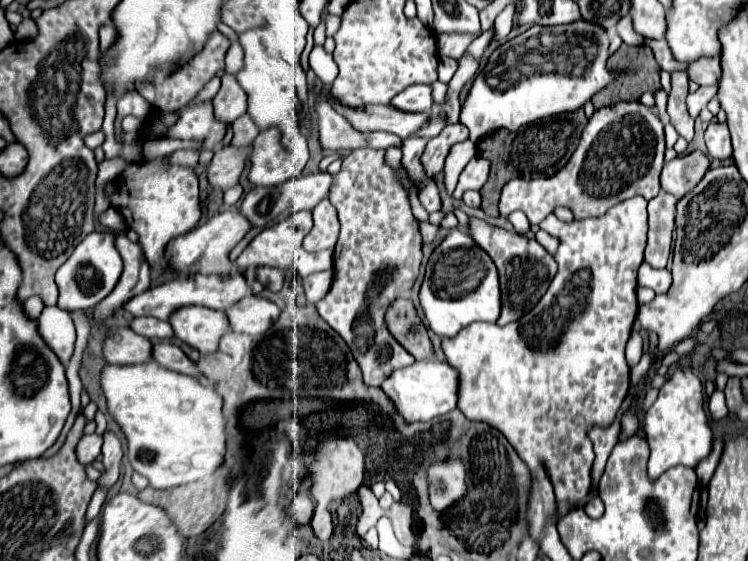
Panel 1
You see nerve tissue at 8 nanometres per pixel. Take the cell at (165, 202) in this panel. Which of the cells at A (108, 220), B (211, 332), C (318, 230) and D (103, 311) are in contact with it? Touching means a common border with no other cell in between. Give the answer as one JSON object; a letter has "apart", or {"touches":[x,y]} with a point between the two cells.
{"A":{"touches":[121,214]},"B":"apart","C":"apart","D":{"touches":[145,260]}}

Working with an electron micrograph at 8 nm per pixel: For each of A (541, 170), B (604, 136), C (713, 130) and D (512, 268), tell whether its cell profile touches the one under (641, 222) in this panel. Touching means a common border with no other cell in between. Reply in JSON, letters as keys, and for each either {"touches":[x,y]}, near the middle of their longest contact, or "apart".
{"A":"apart","B":{"touches":[613,206]},"C":"apart","D":{"touches":[538,300]}}

